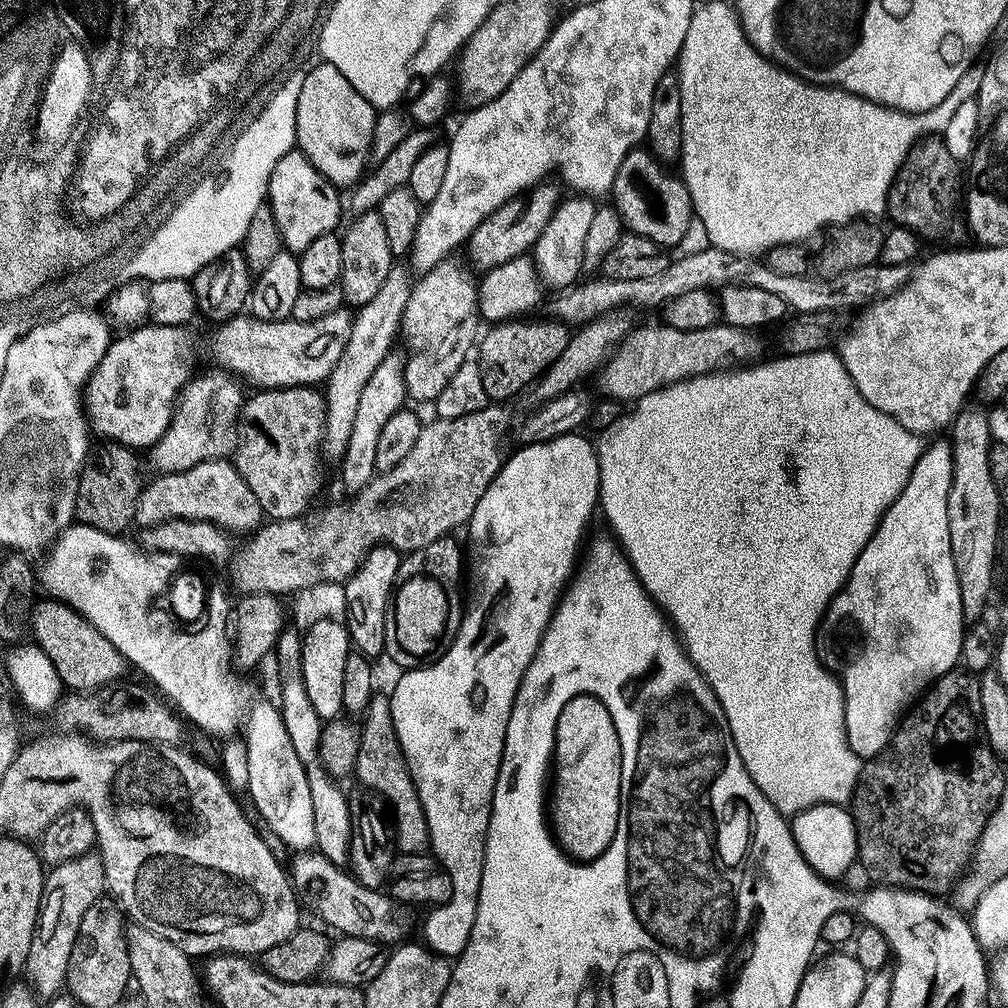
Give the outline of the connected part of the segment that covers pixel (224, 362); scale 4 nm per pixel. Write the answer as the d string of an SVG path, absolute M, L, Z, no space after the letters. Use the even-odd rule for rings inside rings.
M344 306L316 321L260 320L251 314L233 316L213 334L212 356L224 371L240 378L246 376L260 390L316 386L319 380L327 381L334 366L338 366L350 338L352 317L353 313Z

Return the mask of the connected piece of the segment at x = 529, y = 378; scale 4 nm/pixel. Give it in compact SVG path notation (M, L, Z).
M517 318L511 322L500 322L495 326L489 327L492 329L488 333L486 333L487 331L483 333L482 339L478 344L478 352L480 348L478 363L482 370L482 383L486 385L486 394L489 401L508 402L511 396L518 395L520 391L521 395L529 385L544 375L544 372L558 358L558 354L562 354L562 350L566 350L570 335L569 325L555 318L547 318L548 320L530 319L534 318Z

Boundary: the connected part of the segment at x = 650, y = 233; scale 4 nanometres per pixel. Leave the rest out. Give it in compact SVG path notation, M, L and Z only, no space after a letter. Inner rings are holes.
M637 146L631 148L622 158L622 166L618 166L618 174L612 183L610 193L611 203L614 205L617 214L619 214L623 227L631 235L645 236L659 244L665 250L672 250L675 244L680 244L688 236L692 224L694 228L694 213L692 210L692 199L690 190L685 186L683 179L675 171L667 172L665 165L652 155L647 147Z

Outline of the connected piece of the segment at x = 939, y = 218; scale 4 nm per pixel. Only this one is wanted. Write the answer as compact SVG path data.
M925 138L912 147L892 189L888 192L887 215L892 215L893 225L909 228L917 236L928 240L940 240L943 236L956 236L962 232L962 216L956 213L956 195L961 195L961 161L946 150L943 139Z

